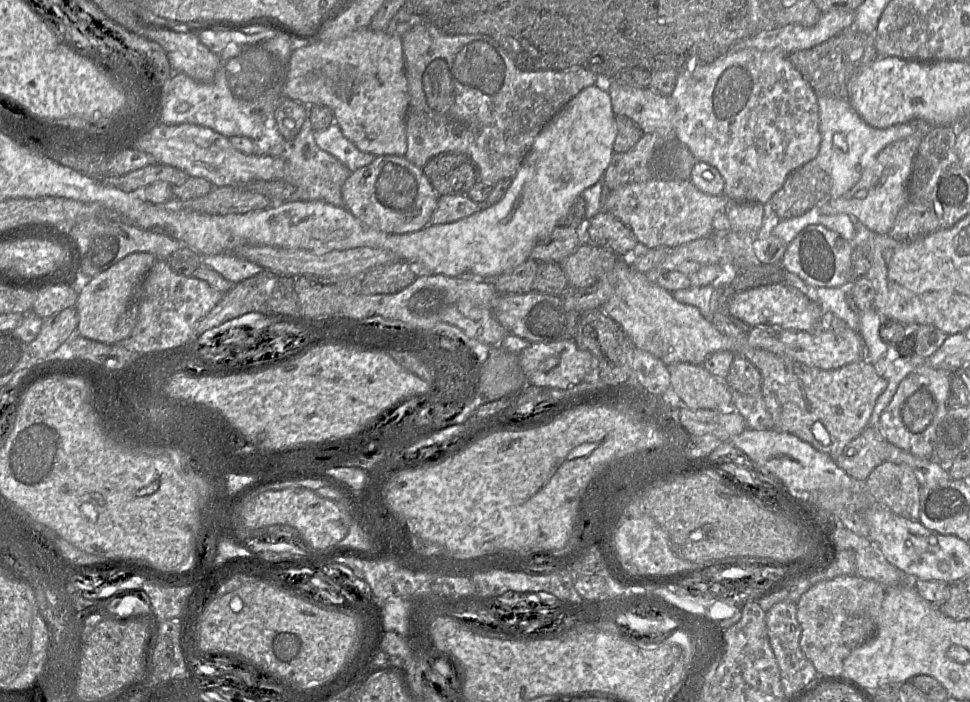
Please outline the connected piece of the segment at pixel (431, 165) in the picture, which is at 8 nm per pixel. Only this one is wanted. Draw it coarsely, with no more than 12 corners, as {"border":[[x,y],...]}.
{"border":[[441,153],[422,171],[439,196],[467,195],[476,164]]}

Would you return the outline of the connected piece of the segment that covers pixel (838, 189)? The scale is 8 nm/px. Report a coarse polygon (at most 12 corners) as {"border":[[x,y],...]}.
{"border":[[817,96],[821,144],[815,162],[830,197],[848,192],[888,145],[932,125],[885,129],[849,100]]}

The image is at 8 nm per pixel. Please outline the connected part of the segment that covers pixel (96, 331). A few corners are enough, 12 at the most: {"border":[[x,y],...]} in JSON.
{"border":[[135,252],[91,278],[78,333],[126,339],[139,288],[157,258]]}

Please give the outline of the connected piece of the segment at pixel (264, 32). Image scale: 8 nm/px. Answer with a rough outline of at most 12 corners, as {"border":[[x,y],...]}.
{"border":[[270,28],[255,32],[206,30],[197,36],[219,55],[231,42],[255,44],[275,37]]}

